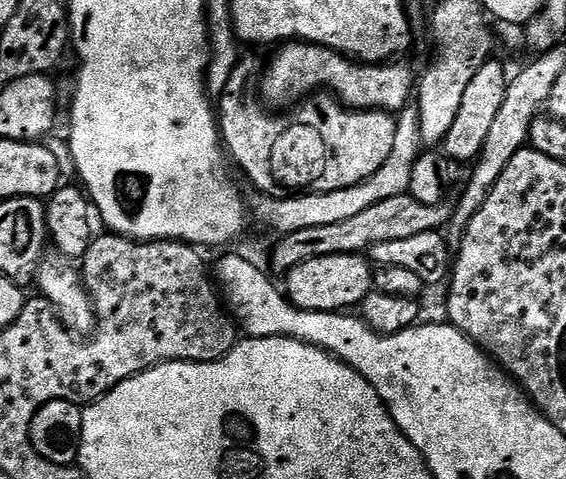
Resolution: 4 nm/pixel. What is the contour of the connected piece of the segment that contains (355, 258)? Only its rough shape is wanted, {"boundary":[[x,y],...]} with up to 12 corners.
{"boundary":[[362,254],[313,257],[286,272],[297,309],[343,313],[373,289]]}

